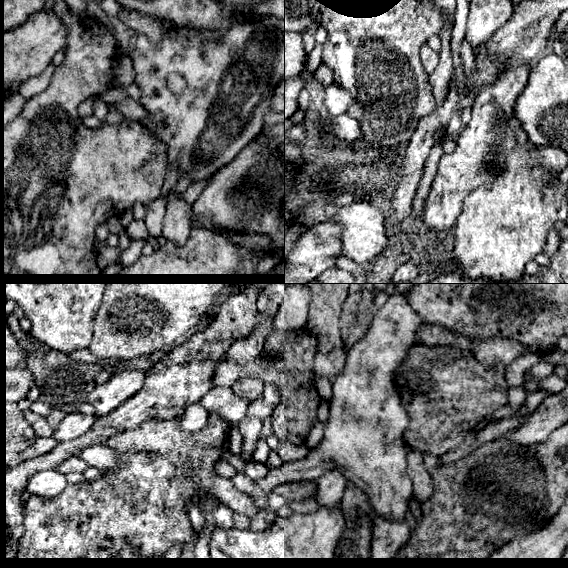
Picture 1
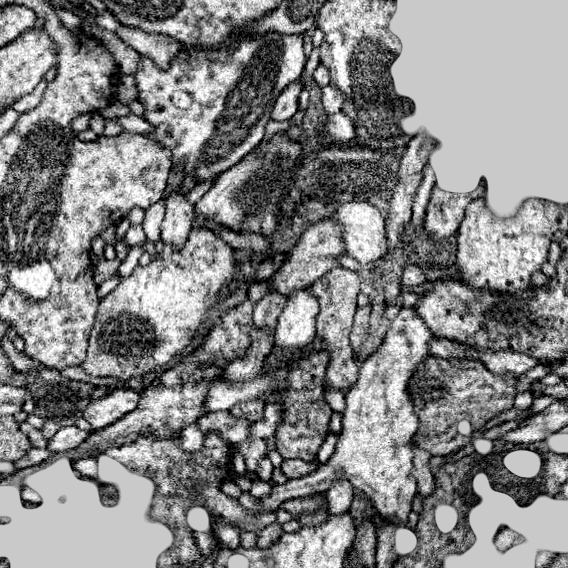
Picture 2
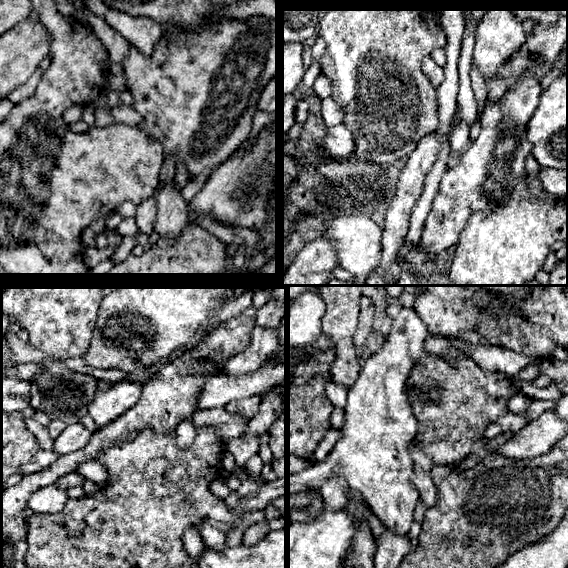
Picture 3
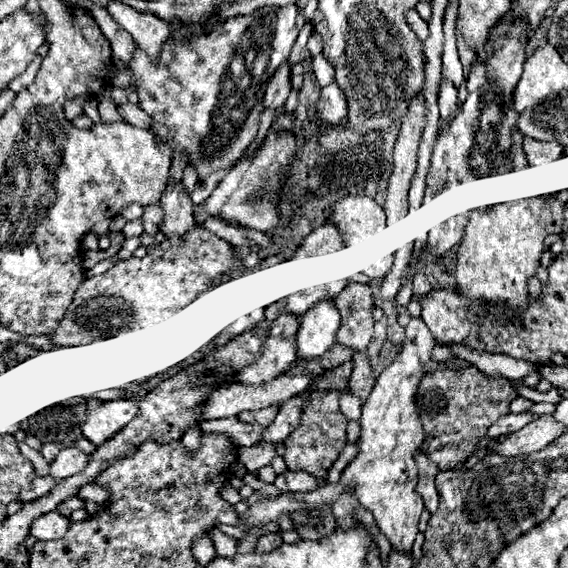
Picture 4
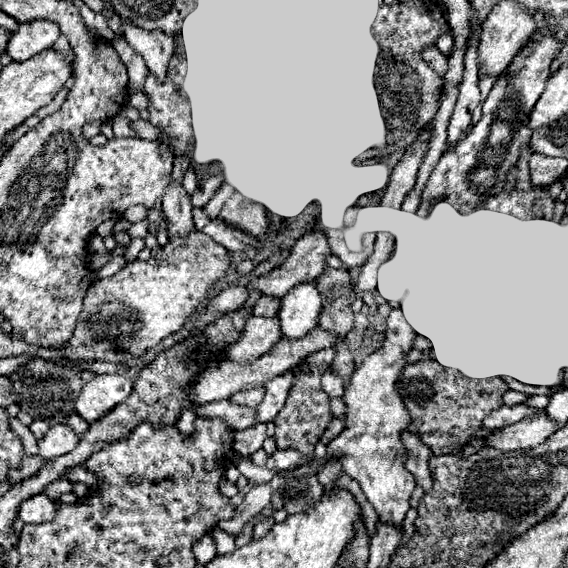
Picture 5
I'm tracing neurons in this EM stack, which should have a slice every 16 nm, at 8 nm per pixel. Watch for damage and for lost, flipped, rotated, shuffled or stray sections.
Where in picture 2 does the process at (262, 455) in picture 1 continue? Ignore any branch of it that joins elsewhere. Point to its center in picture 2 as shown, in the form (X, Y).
(265, 473)

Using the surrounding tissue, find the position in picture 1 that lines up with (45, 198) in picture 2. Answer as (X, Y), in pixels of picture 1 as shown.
(51, 183)

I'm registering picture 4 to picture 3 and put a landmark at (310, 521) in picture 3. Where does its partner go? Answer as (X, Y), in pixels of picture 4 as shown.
(322, 541)

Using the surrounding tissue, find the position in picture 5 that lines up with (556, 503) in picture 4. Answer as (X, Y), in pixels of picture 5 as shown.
(562, 499)

